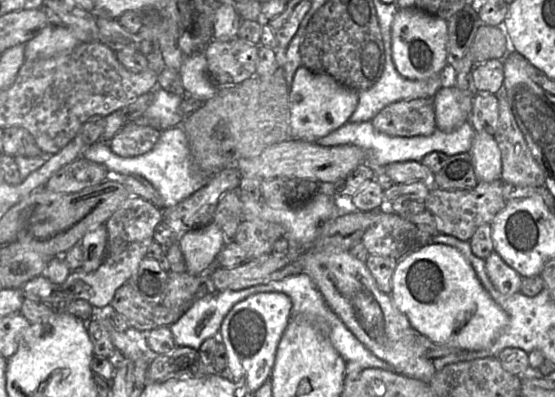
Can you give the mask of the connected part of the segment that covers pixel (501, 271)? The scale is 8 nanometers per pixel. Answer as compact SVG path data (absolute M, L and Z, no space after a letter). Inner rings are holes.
M495 251L485 258L485 269L491 283L500 293L512 295L521 291L523 278Z

